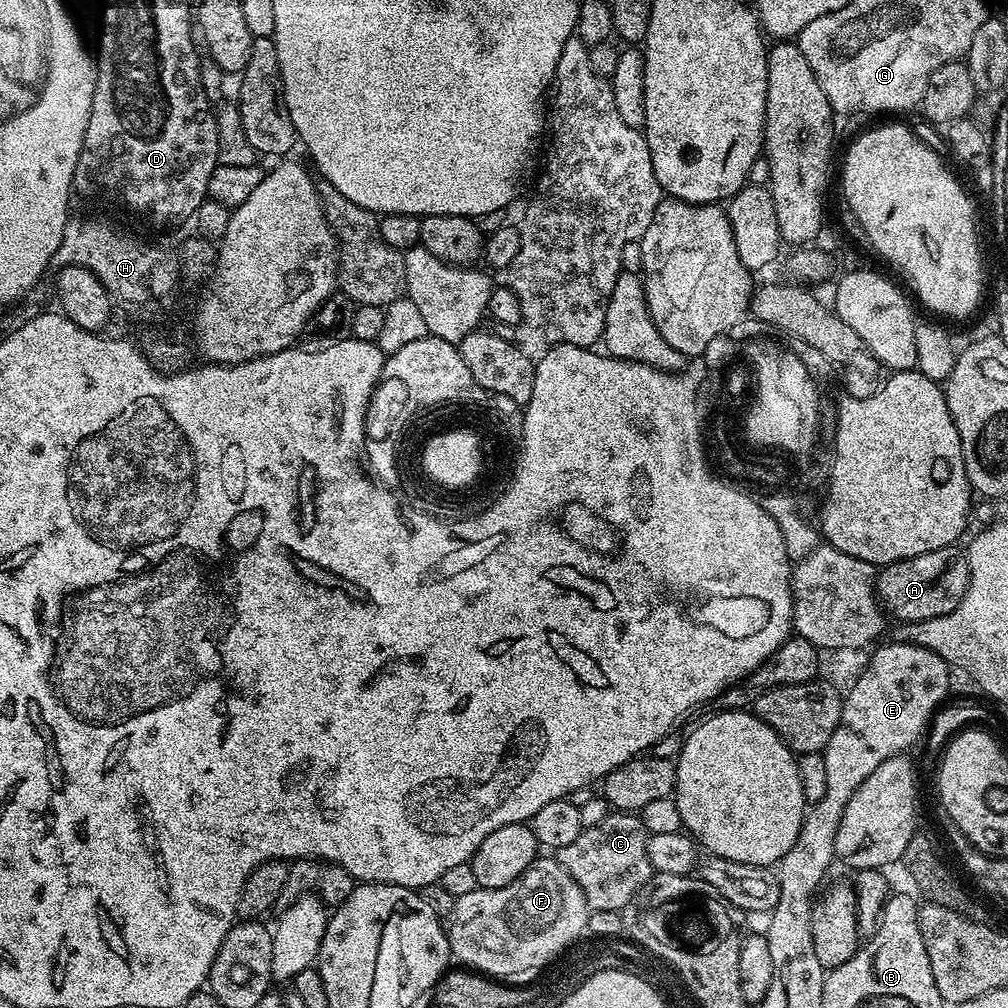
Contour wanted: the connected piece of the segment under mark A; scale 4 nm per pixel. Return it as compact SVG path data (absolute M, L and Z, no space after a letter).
M959 547L939 548L914 558L899 560L893 564L883 565L875 577L878 599L889 617L897 616L904 624L919 624L921 620L938 618L950 614L962 602L968 589L968 558Z

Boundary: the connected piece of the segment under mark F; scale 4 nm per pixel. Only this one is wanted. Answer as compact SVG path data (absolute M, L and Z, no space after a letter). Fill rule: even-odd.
M544 858L536 859L521 876L514 878L514 882L510 882L510 886L502 886L501 888L475 888L472 893L464 894L454 900L452 908L452 921L447 921L446 931L448 934L448 945L452 947L452 956L460 959L465 969L475 970L477 973L483 974L497 982L511 984L513 986L523 986L533 983L548 968L553 961L561 959L565 955L564 951L571 949L588 932L588 918L590 909L586 898L582 894L582 890L578 886L578 882L574 882L574 878L570 878L567 870L560 865L559 859L544 860Z

